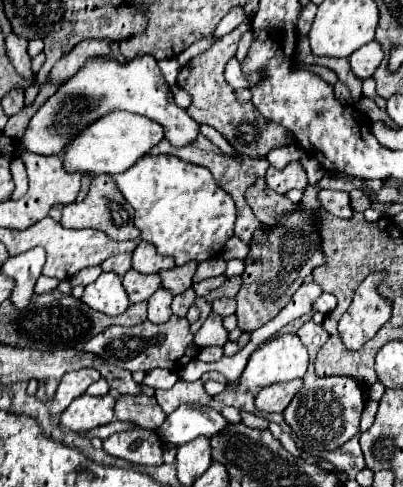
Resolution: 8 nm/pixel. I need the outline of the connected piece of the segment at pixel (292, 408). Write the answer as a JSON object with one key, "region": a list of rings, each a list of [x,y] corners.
{"region":[[[308,320],[298,330],[298,336],[308,348],[310,366],[304,376],[304,386],[298,390],[298,394],[292,398],[292,402],[284,410],[284,420],[290,424],[290,428],[296,432],[296,436],[308,448],[318,450],[318,452],[336,450],[360,432],[360,416],[362,416],[362,410],[366,404],[366,384],[360,380],[348,378],[348,376],[318,378],[314,374],[314,358],[316,358],[316,352],[320,350],[320,346],[328,340],[328,334],[320,324],[314,324],[312,320]]]}

